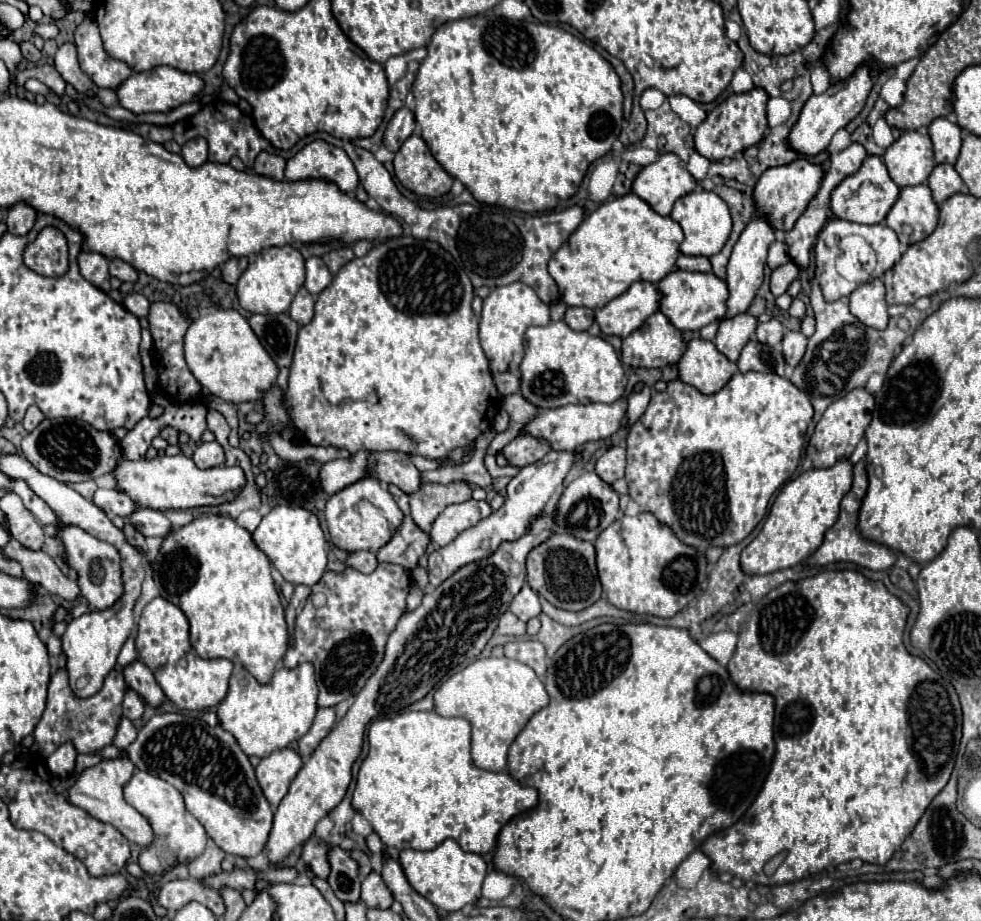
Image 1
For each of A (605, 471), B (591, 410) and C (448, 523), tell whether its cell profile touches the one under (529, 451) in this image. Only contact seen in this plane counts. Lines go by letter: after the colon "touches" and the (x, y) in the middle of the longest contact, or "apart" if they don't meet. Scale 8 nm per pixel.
A: apart
B: touches (538, 437)
C: apart

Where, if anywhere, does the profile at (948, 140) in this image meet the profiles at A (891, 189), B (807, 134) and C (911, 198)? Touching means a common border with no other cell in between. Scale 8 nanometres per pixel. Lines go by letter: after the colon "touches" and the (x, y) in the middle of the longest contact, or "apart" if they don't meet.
A: apart
B: apart
C: apart

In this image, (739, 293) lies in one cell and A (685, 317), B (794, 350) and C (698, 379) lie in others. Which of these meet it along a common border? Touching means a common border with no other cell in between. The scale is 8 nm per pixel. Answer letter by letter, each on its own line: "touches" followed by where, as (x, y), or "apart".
A: touches (725, 307)
B: apart
C: touches (704, 339)

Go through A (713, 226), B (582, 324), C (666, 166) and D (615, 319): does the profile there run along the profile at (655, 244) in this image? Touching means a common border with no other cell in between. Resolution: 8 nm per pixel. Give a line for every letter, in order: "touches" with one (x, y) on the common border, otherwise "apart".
A: touches (681, 229)
B: touches (582, 306)
C: touches (649, 205)
D: touches (626, 290)

